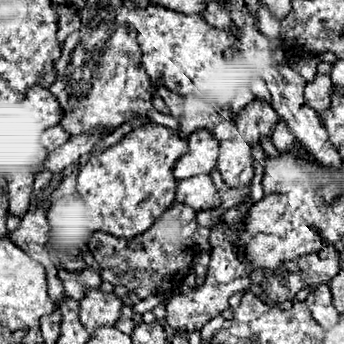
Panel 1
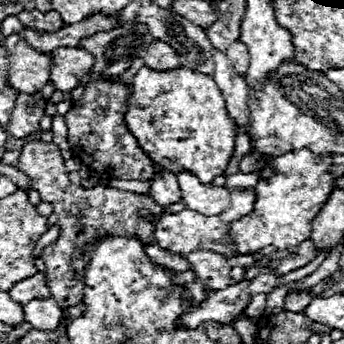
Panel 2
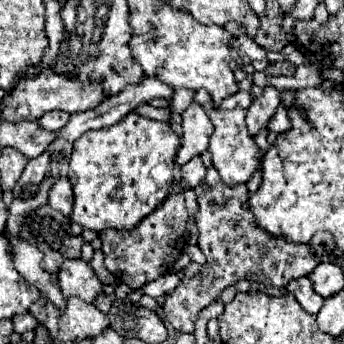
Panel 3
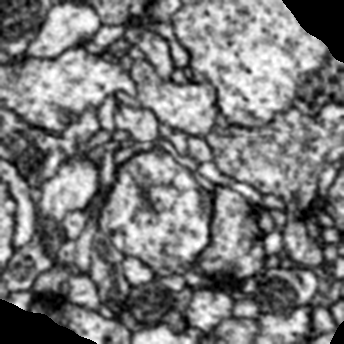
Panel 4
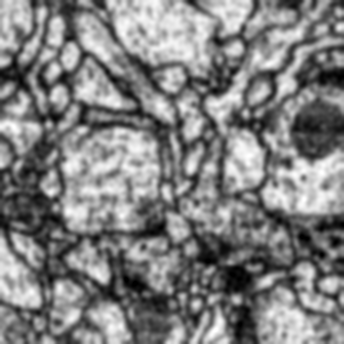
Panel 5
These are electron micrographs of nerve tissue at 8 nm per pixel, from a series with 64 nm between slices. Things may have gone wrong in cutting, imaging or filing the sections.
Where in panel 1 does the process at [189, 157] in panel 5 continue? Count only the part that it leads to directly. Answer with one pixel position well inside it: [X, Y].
[200, 191]

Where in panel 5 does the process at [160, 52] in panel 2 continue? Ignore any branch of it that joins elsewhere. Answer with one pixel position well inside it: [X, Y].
[50, 184]

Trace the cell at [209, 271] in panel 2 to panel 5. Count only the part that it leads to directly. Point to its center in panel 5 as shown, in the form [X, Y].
[262, 90]

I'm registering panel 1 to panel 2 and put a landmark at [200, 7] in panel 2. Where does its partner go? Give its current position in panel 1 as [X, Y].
[16, 179]

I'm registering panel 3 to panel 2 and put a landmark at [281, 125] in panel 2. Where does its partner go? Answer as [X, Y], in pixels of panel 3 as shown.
[110, 71]

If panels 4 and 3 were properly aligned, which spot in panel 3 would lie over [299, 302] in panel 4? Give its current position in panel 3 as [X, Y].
[138, 340]

